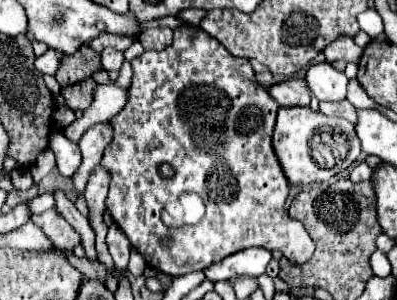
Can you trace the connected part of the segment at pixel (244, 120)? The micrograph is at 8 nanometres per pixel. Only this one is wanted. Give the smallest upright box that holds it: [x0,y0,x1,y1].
[101,27,315,277]

